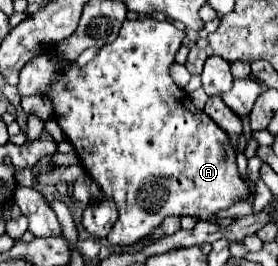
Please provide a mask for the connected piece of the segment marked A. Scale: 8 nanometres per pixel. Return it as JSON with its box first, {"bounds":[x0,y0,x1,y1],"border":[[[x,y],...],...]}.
{"bounds":[19,17,249,247],"border":[[[145,17],[145,19],[127,19],[119,31],[119,37],[101,47],[99,53],[95,55],[93,61],[89,61],[85,67],[77,67],[75,63],[69,65],[65,69],[63,75],[57,73],[59,69],[59,63],[55,61],[57,55],[55,53],[41,53],[39,57],[35,57],[33,61],[29,61],[23,71],[21,71],[21,77],[19,77],[19,95],[25,97],[25,95],[37,95],[39,91],[47,91],[47,97],[53,101],[53,111],[55,111],[55,119],[59,123],[61,129],[65,129],[65,135],[67,139],[73,143],[77,155],[81,157],[81,163],[83,163],[83,169],[99,183],[99,187],[103,189],[103,193],[107,197],[113,197],[113,201],[117,203],[117,209],[119,209],[119,219],[115,221],[111,233],[107,235],[109,243],[111,245],[117,245],[117,247],[131,247],[135,243],[139,243],[141,239],[149,237],[151,233],[155,233],[161,225],[161,221],[169,215],[191,215],[191,217],[197,217],[197,219],[213,219],[213,215],[217,211],[223,211],[223,209],[229,209],[237,199],[249,199],[249,187],[247,183],[241,179],[241,175],[237,173],[237,163],[235,163],[235,153],[233,153],[233,145],[229,141],[229,137],[223,133],[223,129],[219,129],[215,125],[215,121],[201,109],[197,109],[189,95],[179,89],[173,79],[169,77],[169,69],[173,65],[173,59],[175,59],[175,53],[179,51],[181,47],[181,41],[183,41],[185,33],[179,31],[173,23],[169,21],[157,21],[153,17]]]}

